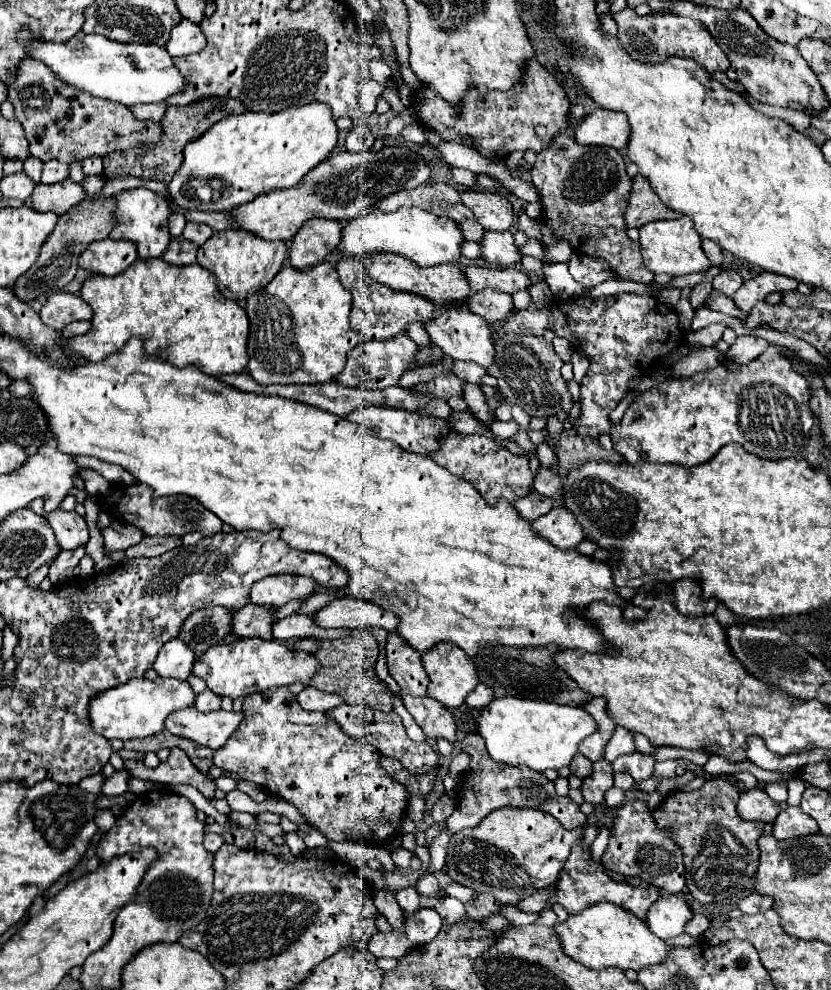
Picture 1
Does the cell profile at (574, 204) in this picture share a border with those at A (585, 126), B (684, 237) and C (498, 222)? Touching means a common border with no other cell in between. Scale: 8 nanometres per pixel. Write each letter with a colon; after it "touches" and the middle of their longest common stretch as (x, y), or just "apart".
A: touches (596, 145)
B: touches (643, 259)
C: apart

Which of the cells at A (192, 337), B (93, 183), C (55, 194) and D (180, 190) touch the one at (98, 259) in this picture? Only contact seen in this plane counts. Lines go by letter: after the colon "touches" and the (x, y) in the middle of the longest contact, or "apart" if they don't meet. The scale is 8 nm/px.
A: touches (117, 273)
B: apart
C: apart
D: apart

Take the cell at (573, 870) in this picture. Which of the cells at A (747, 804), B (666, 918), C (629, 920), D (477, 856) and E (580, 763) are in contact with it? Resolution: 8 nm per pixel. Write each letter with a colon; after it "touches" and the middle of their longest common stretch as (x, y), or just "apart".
A: apart
B: touches (649, 907)
C: touches (610, 903)
D: touches (566, 859)
E: apart

